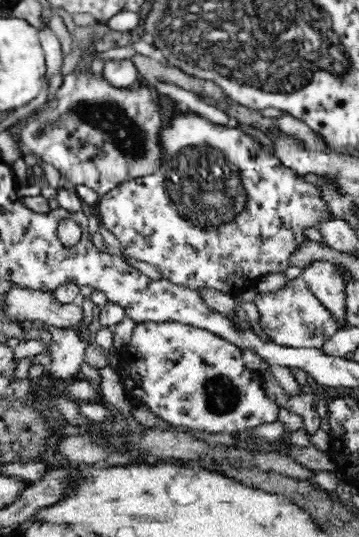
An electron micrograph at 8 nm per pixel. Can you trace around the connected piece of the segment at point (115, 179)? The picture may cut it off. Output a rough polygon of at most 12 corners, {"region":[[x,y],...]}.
{"region":[[63,79],[18,147],[105,195],[156,169],[146,84]]}

